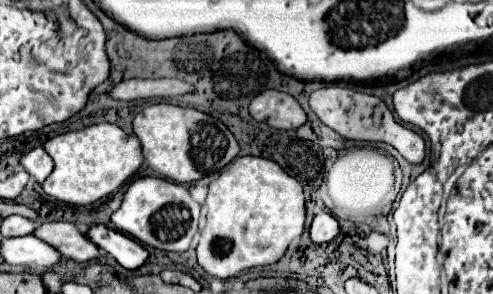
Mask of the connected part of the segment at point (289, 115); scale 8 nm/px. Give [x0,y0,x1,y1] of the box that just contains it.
[250,89,306,131]

